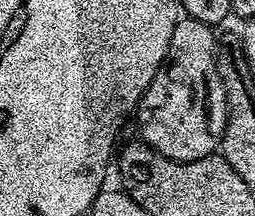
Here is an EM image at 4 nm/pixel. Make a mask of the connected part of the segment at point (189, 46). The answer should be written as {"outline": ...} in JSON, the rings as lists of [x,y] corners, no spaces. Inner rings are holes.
{"outline":[[[179,19],[166,61],[136,109],[141,143],[182,164],[215,155],[226,129],[226,91],[218,73],[214,32],[211,25],[199,20]]]}

